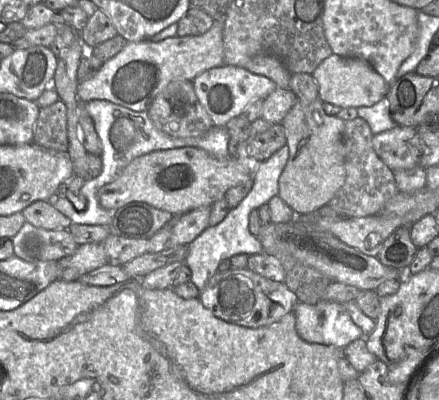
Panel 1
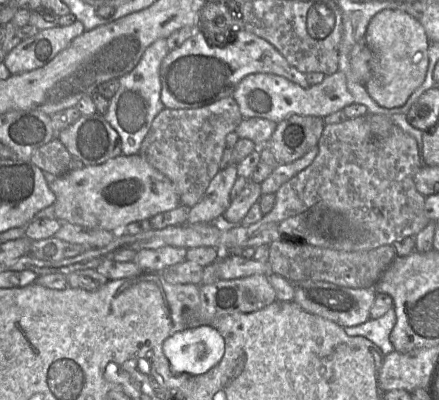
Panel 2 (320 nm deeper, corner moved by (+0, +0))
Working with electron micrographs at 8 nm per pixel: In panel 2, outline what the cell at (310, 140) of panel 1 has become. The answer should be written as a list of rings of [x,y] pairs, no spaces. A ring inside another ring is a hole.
[[[196,28],[196,32],[181,46],[168,52],[160,68],[161,101],[167,109],[199,108],[232,96],[240,81],[256,73],[267,73],[286,78],[308,89],[306,75],[290,65],[269,42],[240,28],[226,43],[212,44]]]

